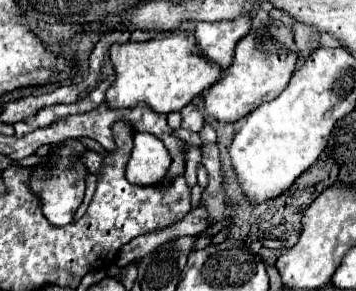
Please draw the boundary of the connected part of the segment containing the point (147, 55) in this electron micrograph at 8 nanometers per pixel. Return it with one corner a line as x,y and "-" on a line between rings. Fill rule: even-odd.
173,32
147,42
113,44
109,52
117,74
115,84
107,90
111,108
131,108
145,102
159,114
177,112
205,88
213,86
223,72
221,66
215,66
201,54
195,34
187,32

